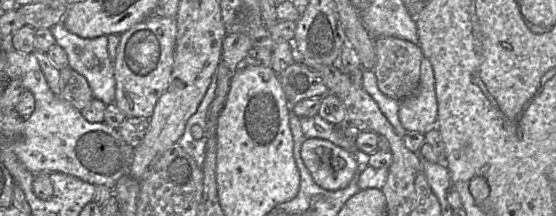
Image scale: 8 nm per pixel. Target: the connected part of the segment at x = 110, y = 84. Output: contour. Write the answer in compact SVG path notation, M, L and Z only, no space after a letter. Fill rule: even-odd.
M62 21L50 30L56 43L67 53L68 67L86 78L93 97L105 105L114 103L116 81L107 36L81 38L69 32Z

